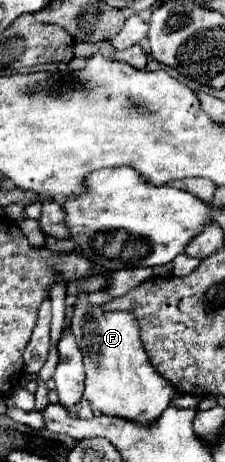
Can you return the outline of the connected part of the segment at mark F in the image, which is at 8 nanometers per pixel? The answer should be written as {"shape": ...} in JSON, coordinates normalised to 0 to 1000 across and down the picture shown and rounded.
{"shape":[[[342,634],[316,716],[351,742],[378,786],[378,864],[458,898],[511,898],[618,916],[689,911],[769,859],[773,838],[662,786],[618,734],[618,699],[573,673],[458,673],[396,656],[396,634]]]}

